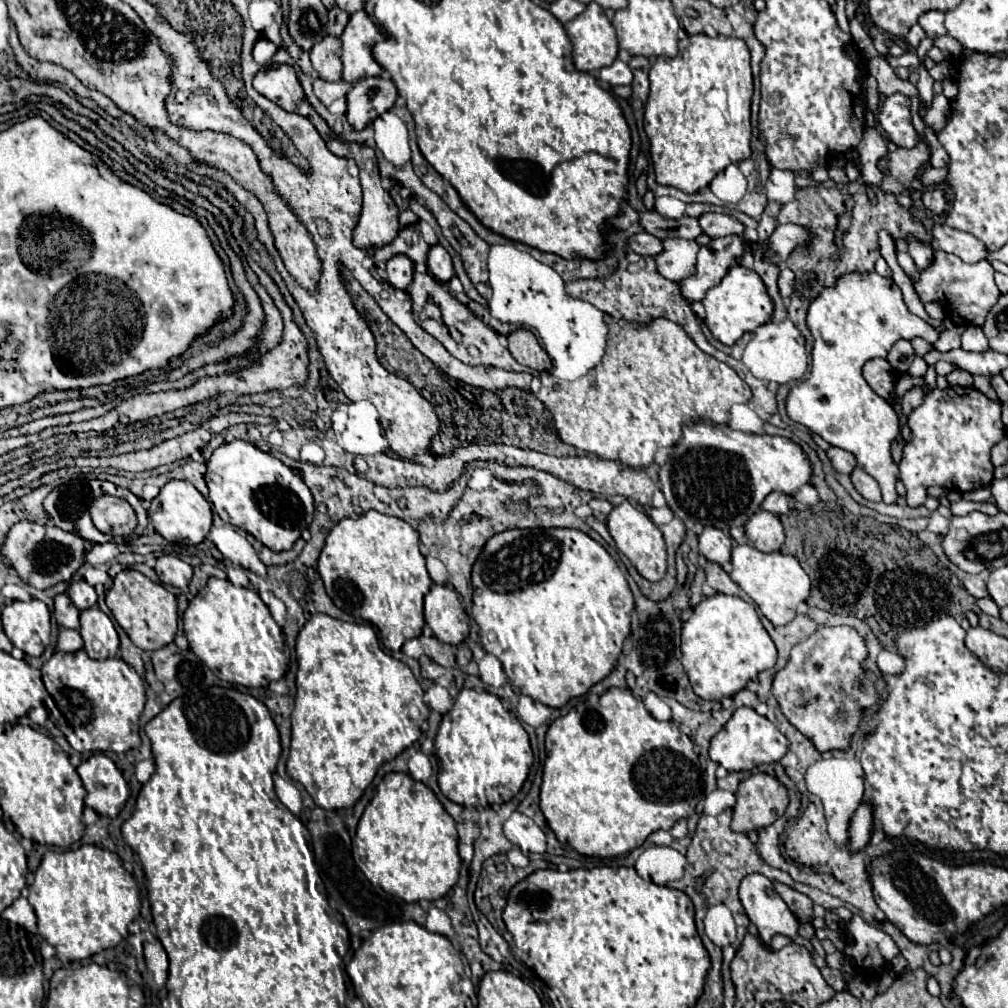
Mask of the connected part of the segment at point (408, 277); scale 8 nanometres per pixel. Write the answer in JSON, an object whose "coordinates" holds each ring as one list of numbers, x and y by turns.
{"coordinates":[[396,254,388,260,386,266,386,280,400,290,406,290,412,284,412,276,414,276,414,264,408,256,404,254]]}

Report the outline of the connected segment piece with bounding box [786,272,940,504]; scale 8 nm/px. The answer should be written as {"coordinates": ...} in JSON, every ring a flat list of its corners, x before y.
{"coordinates":[[848,272,848,274,838,276,834,286,824,288,812,300,808,308,806,324,814,336,812,370,810,370,810,376,804,382,800,382,800,386,794,386,788,392,788,398,786,398,788,416,794,422,808,426,814,434,822,436,832,446,852,452,858,460,858,466,864,468,880,484,882,500,886,504,892,504,898,498,896,488,894,488,898,480,898,466,894,464,890,452,892,452,892,444,900,436,900,422,898,422,898,414,894,412,894,408,884,398,874,394,874,390,866,384,862,376,862,366,866,360,888,356,892,344,902,338,912,340,920,336,926,342,934,344,940,334,932,326,928,326,928,322,924,322,922,318,918,318,916,314,908,310,908,306,902,300,902,292,892,278,884,278,876,272]]}

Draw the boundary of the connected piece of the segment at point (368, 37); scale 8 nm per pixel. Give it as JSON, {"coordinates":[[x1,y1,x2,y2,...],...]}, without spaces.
{"coordinates":[[364,10,350,16,350,22,342,32,342,78,346,82,382,74,382,66,372,54,372,46,382,40,386,40,386,36]]}

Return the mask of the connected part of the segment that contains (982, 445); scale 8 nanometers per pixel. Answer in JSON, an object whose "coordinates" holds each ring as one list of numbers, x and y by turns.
{"coordinates":[[948,386,944,390,934,388,930,394,924,396,924,402,912,410,908,416,908,426,912,430,912,442,904,446,904,454,900,460,900,478,906,486,906,502,908,506,922,506,928,498,928,488,940,486,946,490,960,490,970,492,982,486,990,486,992,482,992,460,990,450,1004,438,1004,424,1002,424,1002,402,992,400,980,390,972,386]]}

